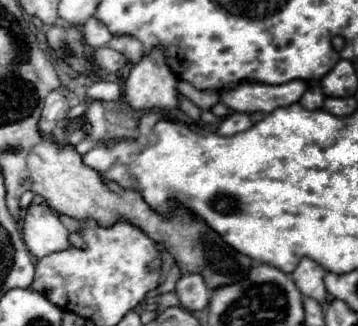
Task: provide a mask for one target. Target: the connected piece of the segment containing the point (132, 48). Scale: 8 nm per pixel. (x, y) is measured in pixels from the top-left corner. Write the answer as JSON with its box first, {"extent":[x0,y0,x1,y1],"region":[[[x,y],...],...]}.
{"extent":[108,36,136,62],"region":[[[114,36],[108,42],[110,48],[120,50],[130,62],[136,62],[136,38],[134,36]]]}

